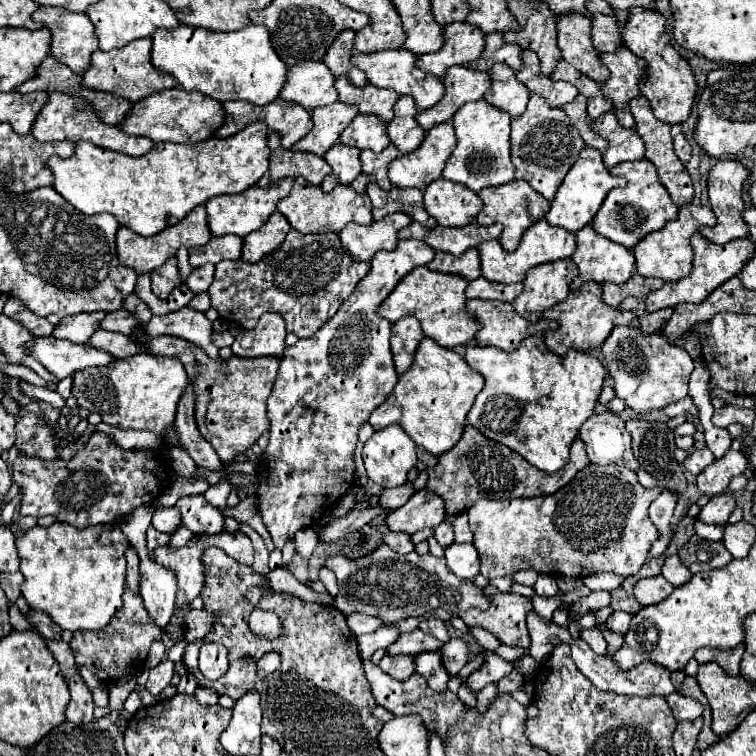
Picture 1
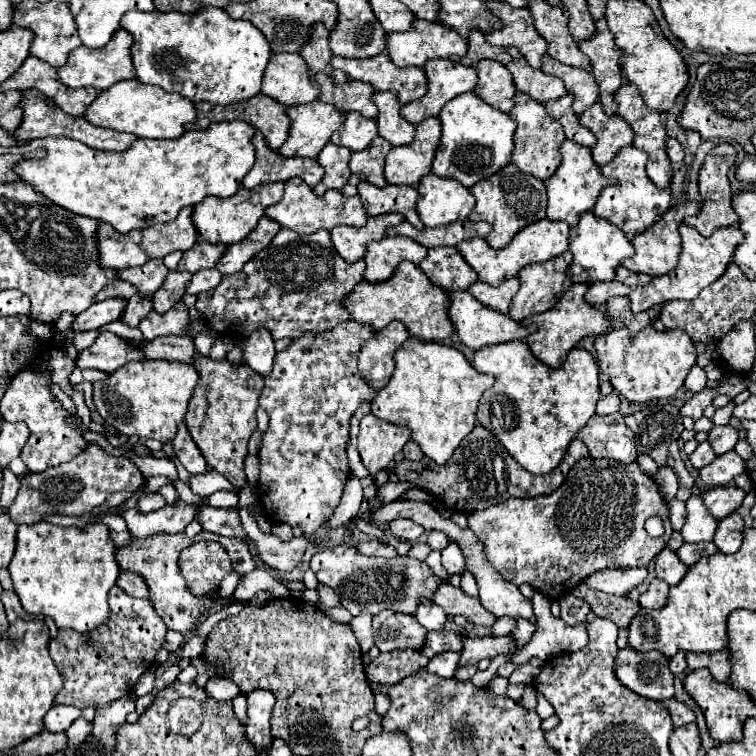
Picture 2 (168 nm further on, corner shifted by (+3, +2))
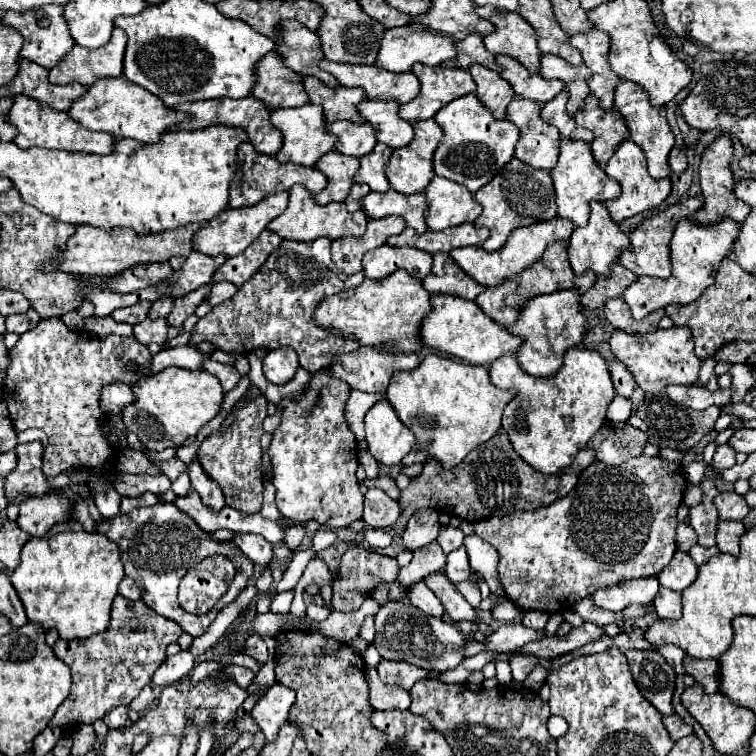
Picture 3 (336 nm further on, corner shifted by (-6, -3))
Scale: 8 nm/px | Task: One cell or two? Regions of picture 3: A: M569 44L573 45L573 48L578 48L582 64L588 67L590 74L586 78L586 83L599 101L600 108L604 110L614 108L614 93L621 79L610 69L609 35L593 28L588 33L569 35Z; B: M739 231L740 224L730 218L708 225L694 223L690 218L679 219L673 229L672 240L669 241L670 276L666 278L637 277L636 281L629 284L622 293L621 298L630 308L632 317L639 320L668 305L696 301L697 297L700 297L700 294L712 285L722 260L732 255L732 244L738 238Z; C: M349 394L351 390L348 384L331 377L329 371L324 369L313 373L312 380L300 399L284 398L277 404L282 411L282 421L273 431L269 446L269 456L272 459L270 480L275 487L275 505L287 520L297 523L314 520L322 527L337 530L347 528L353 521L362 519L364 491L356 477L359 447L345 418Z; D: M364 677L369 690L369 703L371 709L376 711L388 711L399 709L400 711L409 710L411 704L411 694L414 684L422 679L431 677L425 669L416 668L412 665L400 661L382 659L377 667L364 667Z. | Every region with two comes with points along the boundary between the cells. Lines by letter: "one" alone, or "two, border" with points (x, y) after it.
A: one
B: one
C: one
D: two, border (376, 667), (377, 675), (384, 682), (399, 684), (408, 690)

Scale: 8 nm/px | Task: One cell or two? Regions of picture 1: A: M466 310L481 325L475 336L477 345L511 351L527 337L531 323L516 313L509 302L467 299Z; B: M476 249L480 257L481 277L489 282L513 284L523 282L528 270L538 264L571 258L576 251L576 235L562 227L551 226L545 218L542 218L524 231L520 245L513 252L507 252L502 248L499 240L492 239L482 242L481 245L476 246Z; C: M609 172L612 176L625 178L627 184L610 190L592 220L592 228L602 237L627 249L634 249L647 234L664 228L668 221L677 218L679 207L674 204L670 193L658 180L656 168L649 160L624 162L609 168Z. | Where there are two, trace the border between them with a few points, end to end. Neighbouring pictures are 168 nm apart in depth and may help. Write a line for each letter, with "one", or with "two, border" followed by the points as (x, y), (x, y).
A: one
B: one
C: one

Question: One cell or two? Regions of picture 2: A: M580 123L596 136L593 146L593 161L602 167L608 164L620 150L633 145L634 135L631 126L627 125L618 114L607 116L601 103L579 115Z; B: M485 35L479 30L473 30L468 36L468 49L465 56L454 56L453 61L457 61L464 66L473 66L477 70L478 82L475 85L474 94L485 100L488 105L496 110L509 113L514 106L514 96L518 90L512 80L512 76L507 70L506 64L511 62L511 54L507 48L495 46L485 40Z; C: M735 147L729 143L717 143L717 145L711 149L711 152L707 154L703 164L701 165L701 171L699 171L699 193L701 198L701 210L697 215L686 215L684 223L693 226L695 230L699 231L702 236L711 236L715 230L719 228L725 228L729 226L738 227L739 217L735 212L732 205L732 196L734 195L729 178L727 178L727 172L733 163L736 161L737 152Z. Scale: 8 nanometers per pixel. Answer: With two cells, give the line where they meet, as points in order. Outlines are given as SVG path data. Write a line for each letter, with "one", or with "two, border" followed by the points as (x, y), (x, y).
A: one
B: two, border (505, 65), (494, 59), (485, 58), (481, 59), (475, 66)
C: one

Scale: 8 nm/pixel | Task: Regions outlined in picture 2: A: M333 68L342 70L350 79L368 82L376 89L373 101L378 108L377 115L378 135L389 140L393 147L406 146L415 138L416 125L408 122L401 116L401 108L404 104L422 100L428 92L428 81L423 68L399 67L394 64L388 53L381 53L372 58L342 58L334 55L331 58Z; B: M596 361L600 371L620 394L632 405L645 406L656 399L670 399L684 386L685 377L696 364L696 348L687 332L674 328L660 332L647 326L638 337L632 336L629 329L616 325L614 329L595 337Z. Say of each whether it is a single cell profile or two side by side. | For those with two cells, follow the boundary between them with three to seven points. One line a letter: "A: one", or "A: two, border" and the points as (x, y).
A: two, border (376, 91), (392, 90), (403, 104)
B: one

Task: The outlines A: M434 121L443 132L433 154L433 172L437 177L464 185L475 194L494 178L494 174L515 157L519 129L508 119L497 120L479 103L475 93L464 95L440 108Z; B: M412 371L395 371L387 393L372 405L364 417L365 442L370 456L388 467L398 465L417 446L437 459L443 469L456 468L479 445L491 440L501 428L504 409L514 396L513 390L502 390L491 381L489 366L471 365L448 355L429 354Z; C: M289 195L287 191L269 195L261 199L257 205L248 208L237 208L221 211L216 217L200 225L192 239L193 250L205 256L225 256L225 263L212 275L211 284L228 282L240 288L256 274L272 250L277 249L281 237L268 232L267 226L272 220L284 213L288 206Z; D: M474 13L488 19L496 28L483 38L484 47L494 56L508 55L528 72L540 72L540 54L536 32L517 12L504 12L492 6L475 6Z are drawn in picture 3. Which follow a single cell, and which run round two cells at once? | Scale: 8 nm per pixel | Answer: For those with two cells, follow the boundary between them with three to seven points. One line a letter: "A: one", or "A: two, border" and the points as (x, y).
A: one
B: two, border (384, 396), (399, 420), (412, 433), (416, 445)
C: two, border (266, 230), (237, 255), (226, 259)
D: one

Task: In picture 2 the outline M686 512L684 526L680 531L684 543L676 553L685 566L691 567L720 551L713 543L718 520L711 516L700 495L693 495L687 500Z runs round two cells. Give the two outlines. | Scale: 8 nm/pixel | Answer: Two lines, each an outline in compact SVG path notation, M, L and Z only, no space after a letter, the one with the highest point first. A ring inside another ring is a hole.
M693 495L687 500L686 512L684 526L680 531L684 542L713 541L718 520L711 516L700 495Z
M713 541L705 542L684 542L683 545L676 550L677 556L685 566L691 567L697 564L702 559L714 556L716 552L719 552L717 545Z

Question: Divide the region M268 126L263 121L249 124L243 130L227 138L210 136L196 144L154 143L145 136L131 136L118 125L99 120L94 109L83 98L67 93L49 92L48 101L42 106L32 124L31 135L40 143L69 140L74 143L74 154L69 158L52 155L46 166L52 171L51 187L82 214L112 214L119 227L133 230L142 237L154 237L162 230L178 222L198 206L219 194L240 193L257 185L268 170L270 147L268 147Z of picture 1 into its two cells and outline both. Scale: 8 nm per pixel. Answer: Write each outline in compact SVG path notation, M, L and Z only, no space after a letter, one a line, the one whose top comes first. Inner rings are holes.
M49 92L48 101L42 106L32 124L31 135L40 143L69 140L70 142L85 141L99 148L121 152L127 156L144 156L154 147L154 142L145 136L131 136L124 133L118 125L110 125L99 120L94 109L83 98L67 93Z
M263 121L249 124L243 130L227 138L210 136L196 144L154 143L154 147L144 156L127 156L121 152L99 148L85 141L74 143L74 154L69 158L52 155L46 166L52 171L51 187L82 214L112 214L119 227L133 230L142 237L154 237L162 230L178 222L198 206L219 194L240 193L257 185L258 180L268 170L270 147L268 147L268 126Z

